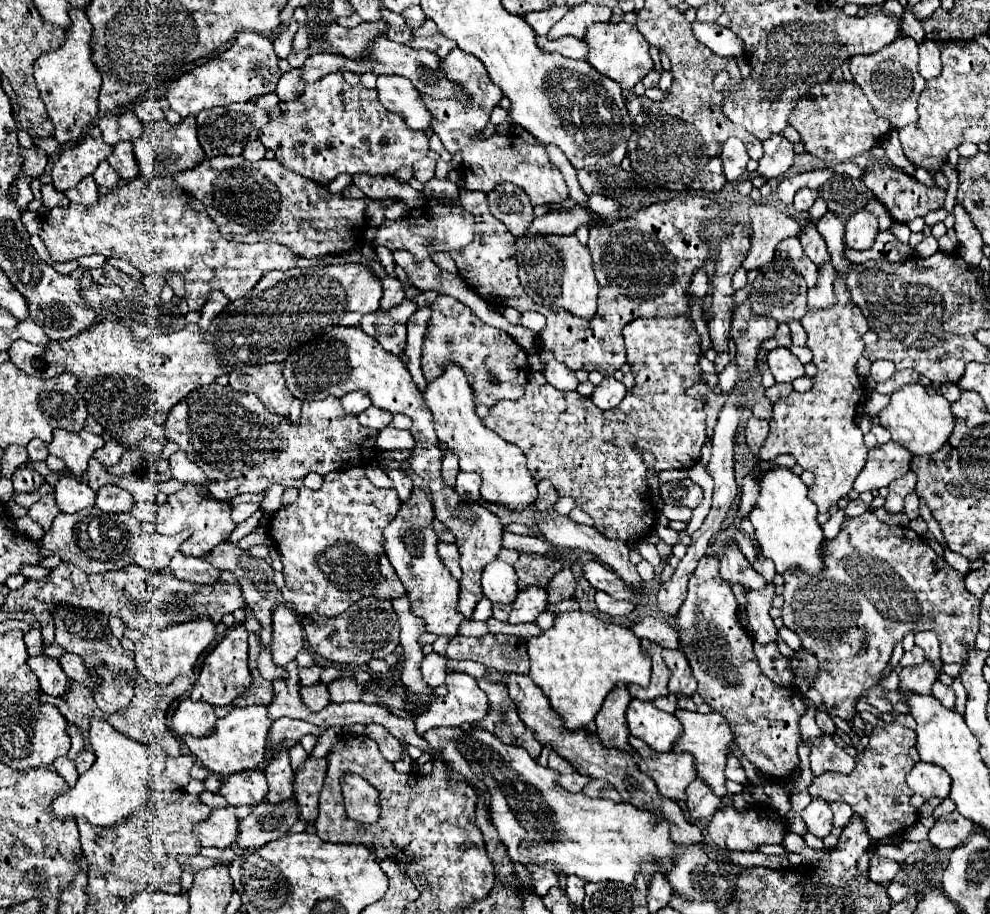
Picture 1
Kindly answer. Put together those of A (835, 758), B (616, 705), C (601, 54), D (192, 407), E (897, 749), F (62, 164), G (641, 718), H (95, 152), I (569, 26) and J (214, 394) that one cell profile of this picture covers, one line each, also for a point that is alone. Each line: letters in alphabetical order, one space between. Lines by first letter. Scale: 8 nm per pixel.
A
B
C
D J
E
F H
G
I

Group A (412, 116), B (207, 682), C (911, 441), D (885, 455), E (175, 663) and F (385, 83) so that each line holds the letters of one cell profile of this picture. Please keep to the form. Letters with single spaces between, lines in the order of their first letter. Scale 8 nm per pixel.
A F
B
C
D
E

